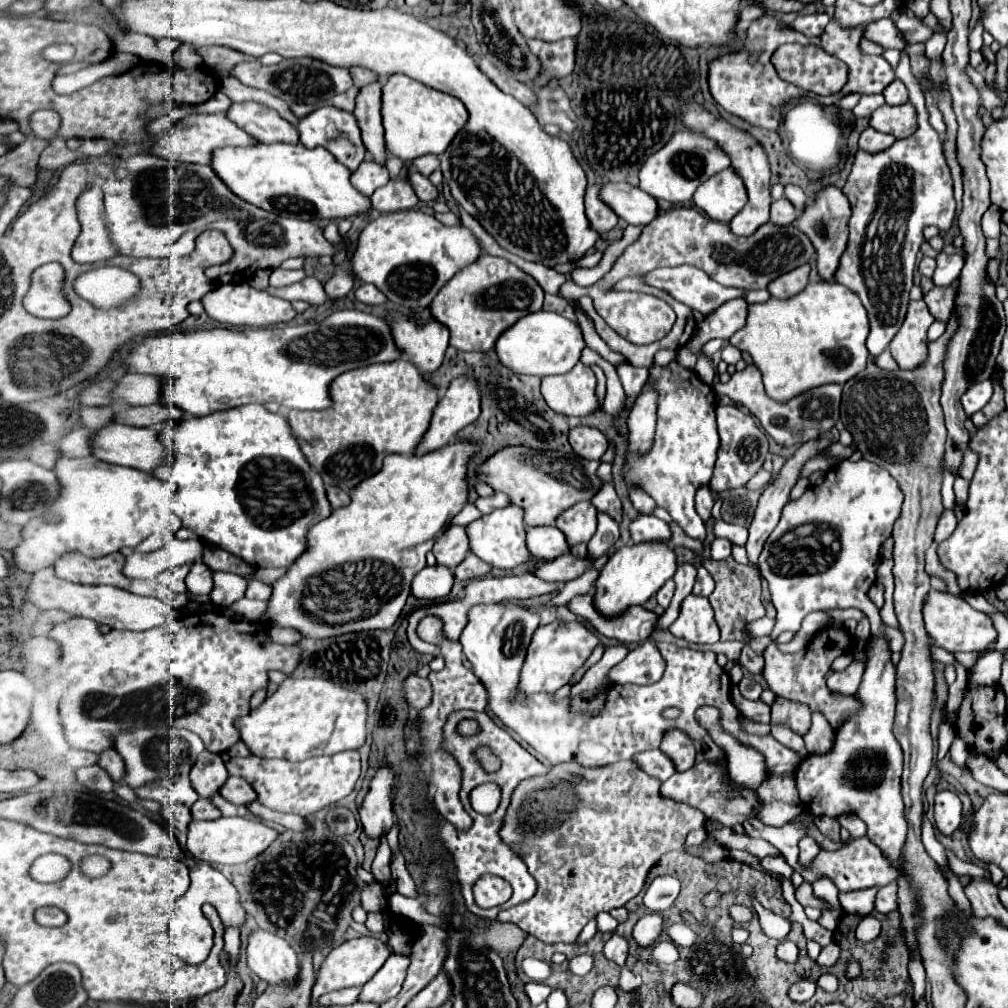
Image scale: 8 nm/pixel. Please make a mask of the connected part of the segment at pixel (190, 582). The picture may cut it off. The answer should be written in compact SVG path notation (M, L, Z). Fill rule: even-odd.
M196 564L192 566L188 578L186 578L186 588L190 594L210 594L212 592L212 568L206 564Z

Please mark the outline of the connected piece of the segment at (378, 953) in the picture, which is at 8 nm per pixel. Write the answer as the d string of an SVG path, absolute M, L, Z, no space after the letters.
M358 936L358 938L342 942L324 958L320 966L320 972L318 972L314 990L312 990L312 1004L318 1004L318 998L326 992L342 990L350 986L364 986L384 966L390 954L392 954L390 948L376 936Z

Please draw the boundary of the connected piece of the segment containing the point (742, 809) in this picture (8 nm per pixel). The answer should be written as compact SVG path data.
M722 758L696 762L690 770L676 772L672 778L662 782L660 794L664 794L664 798L672 798L674 802L684 802L688 806L692 804L696 810L704 812L708 818L714 818L714 820L722 822L724 826L742 824L744 820L756 816L764 806L760 796L756 794L756 790L730 786L728 772L726 772L726 766L724 766Z

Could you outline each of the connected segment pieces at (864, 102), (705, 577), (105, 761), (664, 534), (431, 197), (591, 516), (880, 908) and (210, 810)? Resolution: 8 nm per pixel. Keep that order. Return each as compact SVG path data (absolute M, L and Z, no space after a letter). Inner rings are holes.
M864 94L862 98L860 98L860 102L854 106L854 116L856 118L870 118L870 114L878 108L878 106L882 106L884 104L884 96L882 94Z
M704 566L698 568L698 578L696 578L696 584L694 584L694 592L692 594L700 594L700 596L710 596L714 590L714 580L712 576L708 574L708 570Z
M114 748L104 750L104 752L100 754L98 766L102 766L102 768L110 774L110 778L114 780L114 784L120 784L120 782L122 782L122 776L124 776L124 762L122 762L120 754L118 754Z
M638 516L630 524L630 534L632 534L634 544L642 544L642 542L666 542L668 544L672 538L670 526L658 520L656 516Z
M410 170L408 178L410 178L410 182L412 182L412 186L414 186L414 190L422 202L434 202L438 198L438 188L426 176Z
M578 502L558 516L556 526L566 534L570 546L578 542L588 542L596 534L598 526L596 508L592 506L592 502Z
M896 882L878 888L874 910L880 914L888 914L888 912L896 910Z
M206 798L196 800L196 804L190 810L192 810L192 818L196 818L196 820L216 820L222 816L220 810L216 806L212 806L212 802Z

